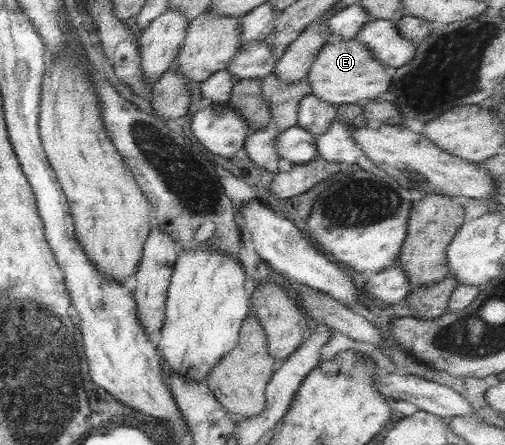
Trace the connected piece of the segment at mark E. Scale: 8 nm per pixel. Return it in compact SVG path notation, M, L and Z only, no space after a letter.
M354 40L330 41L319 50L305 75L310 94L334 105L364 103L378 98L390 87L390 70L384 67L368 50L366 45Z

